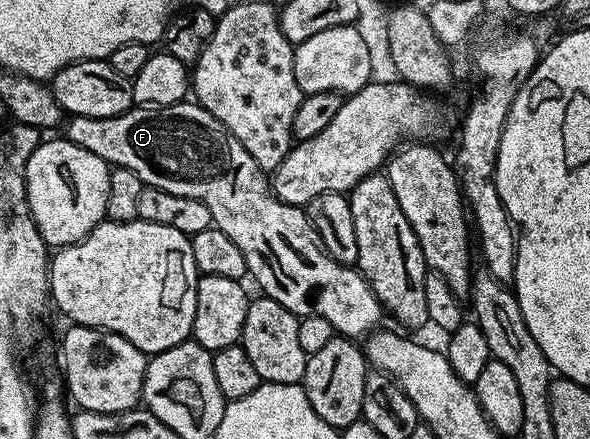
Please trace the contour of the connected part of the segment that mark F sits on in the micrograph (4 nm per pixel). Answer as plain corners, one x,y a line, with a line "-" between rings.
183,102
173,104
172,106
164,106
163,108
152,108
149,106
135,106
129,112
120,114
119,116
109,116
108,118
88,118
87,116
70,116
65,121
64,129
65,139
71,140
76,146
84,146
84,150
92,150
92,154
96,154
96,158
105,160
107,164
116,168
127,168
132,170
141,178
143,185
159,188
160,190
168,190
168,194
180,194
184,198
196,198
200,202
204,202
204,206
208,206
210,218
213,227
218,228
224,234
228,234
228,238
232,238
232,242
236,242
236,246
240,246
240,254
244,254
244,262
246,263
246,271
259,284
261,295
272,298
276,302
280,302
280,306
284,306
293,316
305,318
305,316
315,316
316,319
326,319
328,323
334,327
333,331
339,336
347,338
365,338
379,327
378,324
384,317
384,309
382,303
376,298
376,294
368,286
368,282
363,278
357,267
341,264
334,261
326,252
325,246
322,244
321,236
314,229
313,222
307,213
303,211
297,204
286,204
277,194
274,193
271,181
268,179
267,173
259,168
257,162
252,158
252,154
248,154
248,150
244,150
244,146
238,141
225,126
211,114
207,108
202,107
197,102

